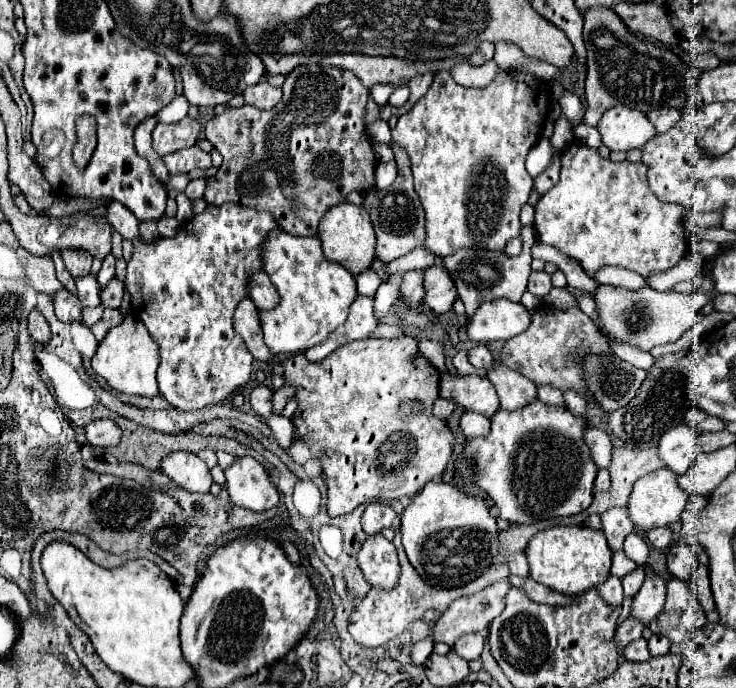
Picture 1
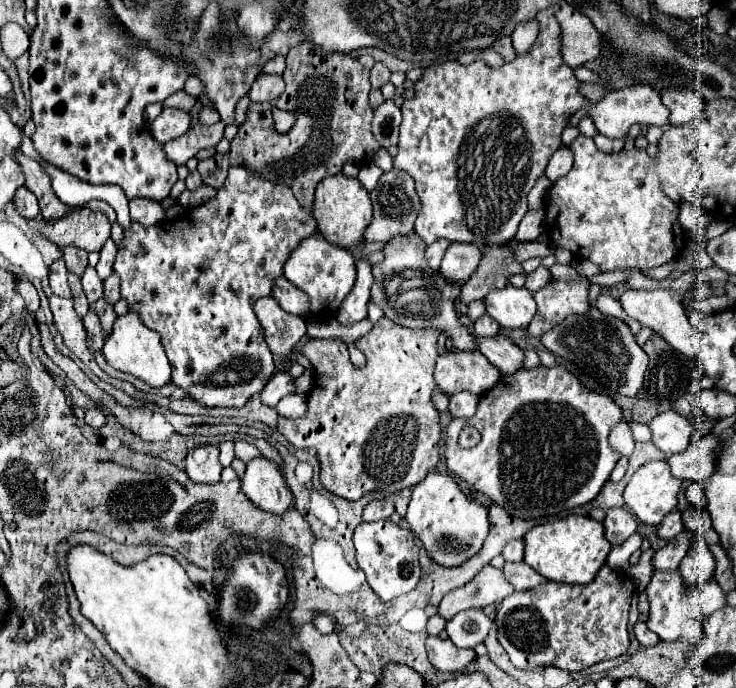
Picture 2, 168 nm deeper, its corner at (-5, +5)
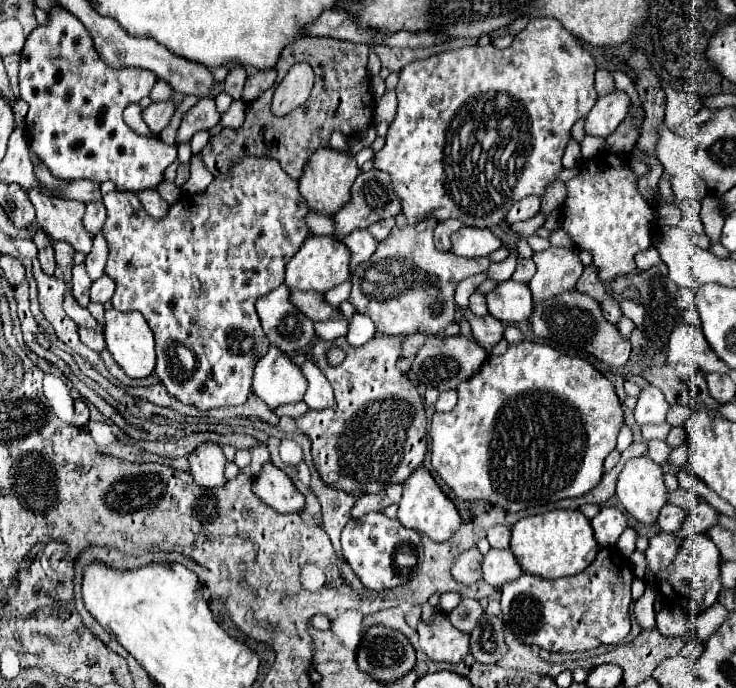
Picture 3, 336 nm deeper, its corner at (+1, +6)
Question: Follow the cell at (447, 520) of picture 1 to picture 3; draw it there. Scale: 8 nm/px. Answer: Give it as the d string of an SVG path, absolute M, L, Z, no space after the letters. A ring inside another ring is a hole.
M426 468L414 470L410 478L404 482L404 494L398 502L398 520L406 528L414 528L420 534L430 536L434 542L444 542L450 540L452 534L458 530L458 526L464 522L456 510L456 506L444 496L440 486L434 482L430 472Z

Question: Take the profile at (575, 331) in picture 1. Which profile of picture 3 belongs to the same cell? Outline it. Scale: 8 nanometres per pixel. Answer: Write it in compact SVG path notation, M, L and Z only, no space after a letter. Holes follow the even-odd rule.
M554 248L534 254L536 274L528 282L534 292L534 304L552 298L564 290L574 290L576 280L582 274L582 262L578 258L578 248Z

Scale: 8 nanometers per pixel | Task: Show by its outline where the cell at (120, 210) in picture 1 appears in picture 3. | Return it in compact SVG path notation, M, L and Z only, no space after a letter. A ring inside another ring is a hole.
M142 190L142 192L138 192L138 196L140 196L142 204L144 204L144 210L152 218L162 218L170 210L170 204L156 190Z

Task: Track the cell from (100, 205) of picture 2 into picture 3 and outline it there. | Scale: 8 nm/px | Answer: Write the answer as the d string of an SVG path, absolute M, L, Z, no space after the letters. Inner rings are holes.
M32 188L28 196L36 208L36 220L40 228L46 230L46 234L52 240L64 240L76 252L82 252L82 254L88 254L92 250L92 236L82 226L84 202L50 198L50 196L44 196L38 188Z

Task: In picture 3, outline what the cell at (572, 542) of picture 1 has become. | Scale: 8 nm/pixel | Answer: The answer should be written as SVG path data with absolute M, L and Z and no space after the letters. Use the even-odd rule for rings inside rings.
M550 510L546 514L520 518L512 526L510 552L524 572L556 580L582 572L598 554L600 546L592 534L590 520L580 510Z

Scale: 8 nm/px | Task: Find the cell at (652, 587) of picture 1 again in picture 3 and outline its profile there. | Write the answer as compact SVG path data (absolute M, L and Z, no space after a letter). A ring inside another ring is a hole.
M700 500L700 502L698 502L698 508L686 518L682 530L678 532L680 542L682 542L684 538L692 536L692 534L706 532L710 526L714 526L714 524L718 522L718 516L720 516L720 512L718 512L714 506L710 506L706 500Z

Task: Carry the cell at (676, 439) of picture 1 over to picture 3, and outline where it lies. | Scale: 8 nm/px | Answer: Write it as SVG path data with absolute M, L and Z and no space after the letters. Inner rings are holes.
M648 384L638 394L638 404L634 408L634 416L636 416L638 424L648 424L648 422L660 424L666 420L668 408L670 408L670 404L666 402L664 394L656 386Z

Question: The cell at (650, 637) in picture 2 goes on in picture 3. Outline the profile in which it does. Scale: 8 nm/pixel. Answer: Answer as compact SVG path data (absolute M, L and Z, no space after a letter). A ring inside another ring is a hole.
M646 590L634 604L634 616L640 624L640 628L644 630L650 630L650 628L656 628L656 622L654 622L654 590Z

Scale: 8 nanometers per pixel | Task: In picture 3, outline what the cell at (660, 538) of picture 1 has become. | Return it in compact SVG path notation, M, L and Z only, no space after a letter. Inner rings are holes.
M666 504L666 506L662 506L662 510L660 510L660 518L658 518L658 526L660 526L660 530L664 530L664 532L676 532L680 526L682 526L682 522L686 520L686 512L680 508L680 506L674 506L674 504Z

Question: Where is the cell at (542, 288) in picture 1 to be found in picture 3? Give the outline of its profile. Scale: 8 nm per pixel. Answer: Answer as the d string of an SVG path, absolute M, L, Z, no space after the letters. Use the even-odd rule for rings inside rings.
M518 258L518 268L512 274L512 280L522 282L522 284L528 284L530 278L534 276L534 270L536 270L536 266L534 266L534 260L532 258Z

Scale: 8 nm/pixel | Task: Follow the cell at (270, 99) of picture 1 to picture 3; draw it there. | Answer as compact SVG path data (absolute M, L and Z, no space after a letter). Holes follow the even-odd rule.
M276 70L268 72L252 72L246 80L244 92L242 92L242 102L252 102L256 100L264 90L268 90L276 80Z

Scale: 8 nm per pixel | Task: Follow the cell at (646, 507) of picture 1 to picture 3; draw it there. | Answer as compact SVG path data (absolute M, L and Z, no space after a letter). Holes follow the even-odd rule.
M646 456L624 464L616 482L616 498L634 520L646 524L658 520L658 512L668 500L662 474L662 468Z

